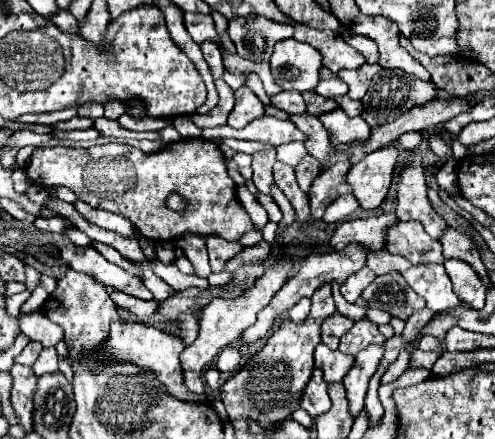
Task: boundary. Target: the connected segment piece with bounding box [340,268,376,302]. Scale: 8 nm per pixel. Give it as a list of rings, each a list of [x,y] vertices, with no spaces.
[[[364,268],[364,270],[352,274],[352,276],[342,284],[340,292],[342,292],[342,296],[344,296],[348,302],[356,302],[356,298],[364,292],[364,288],[366,288],[368,284],[372,284],[374,278],[376,278],[376,274],[374,274],[370,268]]]

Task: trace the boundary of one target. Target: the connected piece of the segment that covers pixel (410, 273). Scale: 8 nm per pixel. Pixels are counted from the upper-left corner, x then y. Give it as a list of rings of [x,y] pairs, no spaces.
[[[442,264],[412,266],[402,276],[410,284],[410,288],[426,300],[428,308],[434,314],[442,314],[460,306],[460,300],[452,292],[452,282]]]

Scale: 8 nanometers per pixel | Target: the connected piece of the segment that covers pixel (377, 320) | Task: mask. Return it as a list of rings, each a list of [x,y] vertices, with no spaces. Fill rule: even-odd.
[[[368,308],[366,310],[366,318],[370,320],[370,322],[374,322],[374,324],[388,324],[390,322],[390,314],[388,312],[382,312],[382,310],[376,310],[376,308]]]

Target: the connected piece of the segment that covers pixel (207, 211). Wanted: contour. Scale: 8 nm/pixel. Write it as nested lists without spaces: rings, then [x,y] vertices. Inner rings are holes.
[[[182,138],[174,144],[168,144],[166,148],[146,154],[134,146],[126,144],[102,144],[92,148],[66,148],[66,146],[52,146],[52,148],[36,148],[28,166],[26,174],[32,184],[40,188],[56,188],[66,186],[76,196],[80,196],[84,202],[88,202],[94,208],[116,212],[124,218],[128,218],[136,230],[152,240],[152,242],[168,242],[182,234],[200,234],[200,236],[220,236],[230,242],[238,242],[246,232],[254,230],[254,224],[242,204],[236,198],[236,184],[226,172],[226,160],[218,148],[216,142],[206,138]],[[170,194],[180,194],[188,200],[188,208],[182,212],[174,212],[166,208],[166,198]]]

